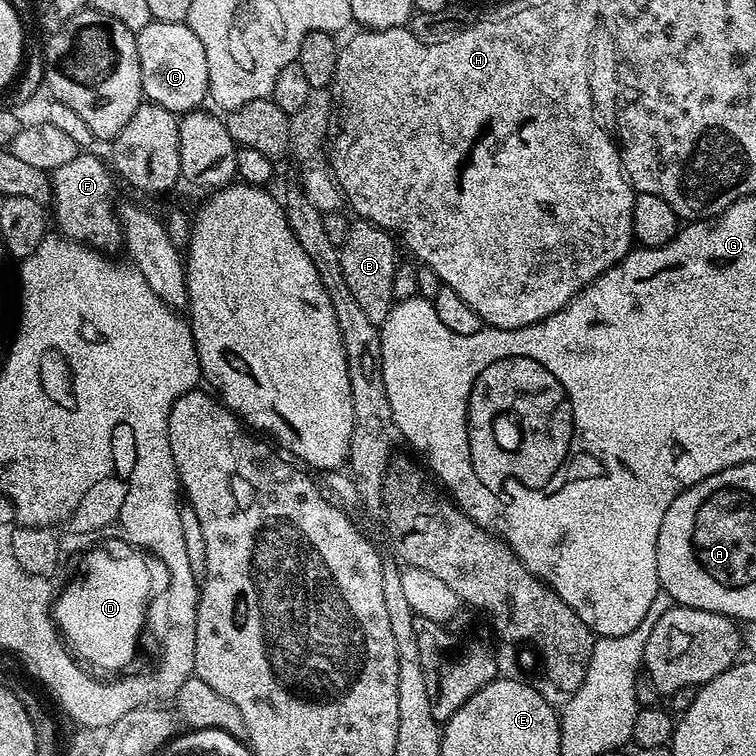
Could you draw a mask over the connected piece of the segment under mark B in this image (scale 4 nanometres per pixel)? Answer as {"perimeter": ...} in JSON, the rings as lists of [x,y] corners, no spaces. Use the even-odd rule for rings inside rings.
{"perimeter":[[[360,222],[357,225],[357,228],[356,225],[349,227],[348,236],[339,249],[342,272],[345,274],[350,293],[362,306],[363,313],[370,318],[370,322],[379,326],[387,320],[388,312],[394,303],[392,283],[398,265],[395,248],[397,245],[394,243],[393,237],[383,228],[367,222]]]}

